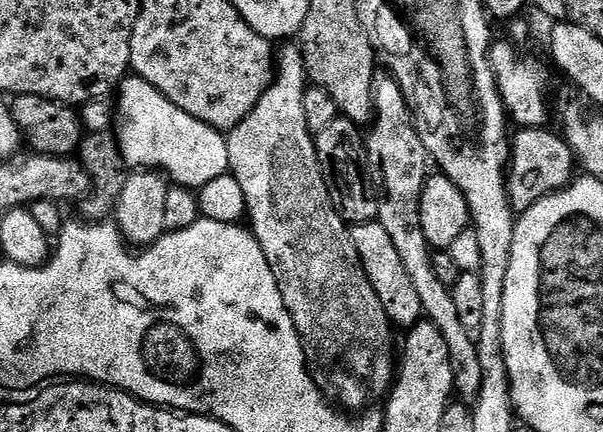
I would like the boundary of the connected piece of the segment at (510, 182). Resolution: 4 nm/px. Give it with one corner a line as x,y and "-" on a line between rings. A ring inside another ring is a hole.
523,128
511,143
511,160
507,175
507,192
516,211
528,210
534,202
556,194
571,185
576,177
577,157
566,138
550,134
547,128

